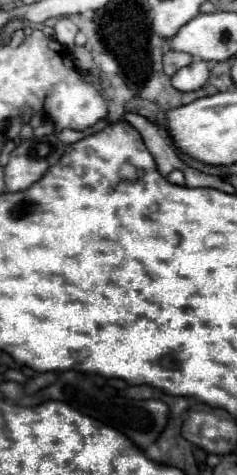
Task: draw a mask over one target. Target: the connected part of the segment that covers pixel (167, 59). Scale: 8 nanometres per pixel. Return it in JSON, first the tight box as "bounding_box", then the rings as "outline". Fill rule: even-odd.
{"bounding_box":[163,49,193,75],"outline":[[[169,49],[169,51],[163,55],[163,69],[165,69],[167,75],[173,75],[175,71],[179,71],[179,69],[185,67],[185,65],[189,65],[191,61],[193,61],[191,55],[181,53],[181,51],[171,51],[171,49]]]}

